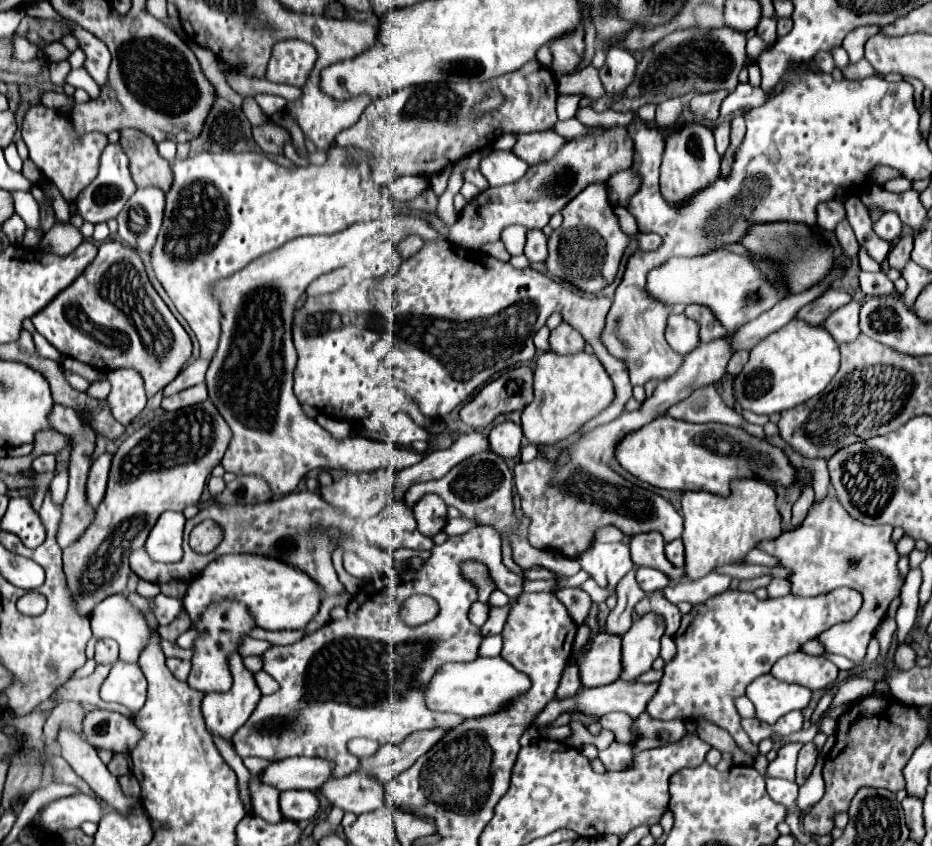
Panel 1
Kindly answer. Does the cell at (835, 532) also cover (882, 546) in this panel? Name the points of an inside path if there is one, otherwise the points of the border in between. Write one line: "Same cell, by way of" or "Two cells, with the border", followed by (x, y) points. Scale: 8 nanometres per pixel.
Same cell, by way of (856, 543)

